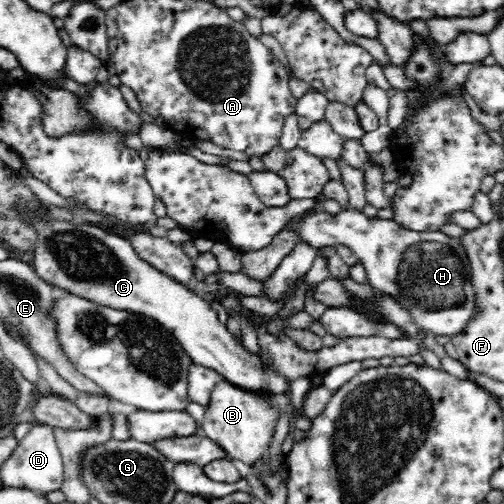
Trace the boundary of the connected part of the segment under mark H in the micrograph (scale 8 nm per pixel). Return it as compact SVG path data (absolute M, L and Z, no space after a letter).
M356 208L340 211L331 215L324 210L316 212L306 218L295 217L288 222L290 227L298 229L302 238L312 246L325 248L336 246L338 249L348 247L359 259L359 264L367 272L369 284L376 290L382 291L392 297L404 308L408 309L418 328L436 336L454 337L464 333L471 324L470 320L478 314L476 291L472 285L472 267L468 260L468 253L460 239L450 237L440 232L416 232L412 229L402 228L395 220L381 220L378 217L366 216Z

